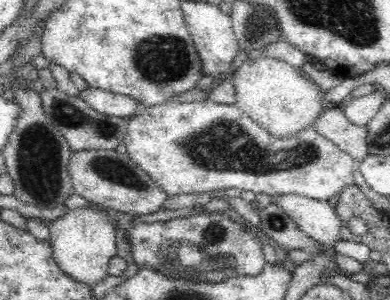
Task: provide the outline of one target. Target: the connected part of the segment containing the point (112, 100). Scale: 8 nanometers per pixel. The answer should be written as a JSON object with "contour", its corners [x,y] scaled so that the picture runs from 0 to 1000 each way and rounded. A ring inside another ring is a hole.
{"contour":[[[233,290],[210,300],[200,323],[226,343],[226,353],[236,357],[241,370],[300,390],[344,390],[349,363],[362,343],[338,323],[310,320],[300,310],[274,307],[267,297]]]}

